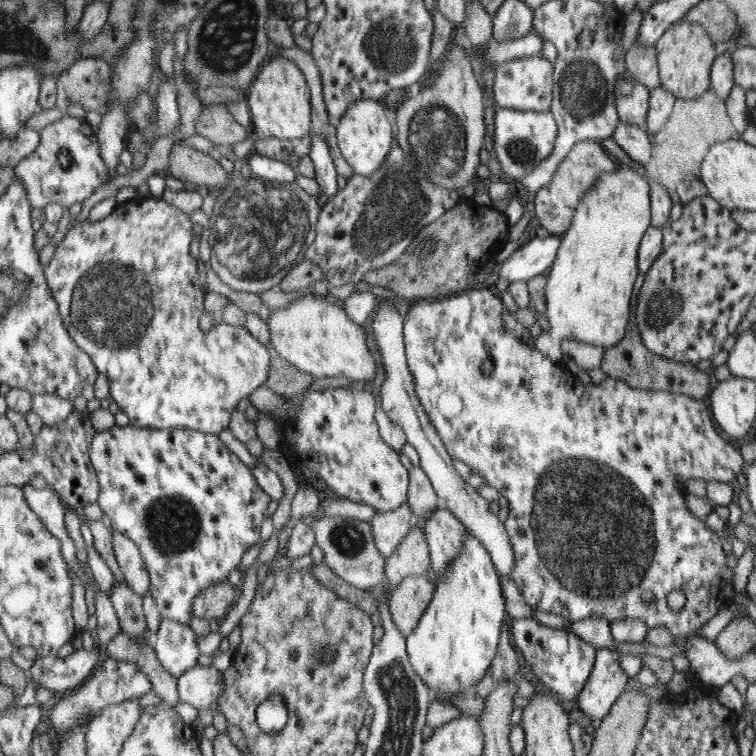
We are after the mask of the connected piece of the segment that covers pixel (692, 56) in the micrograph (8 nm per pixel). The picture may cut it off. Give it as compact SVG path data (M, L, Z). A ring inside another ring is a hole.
M680 19L659 38L654 48L657 50L657 65L662 87L681 99L697 98L708 92L710 68L716 58L716 52L701 22Z

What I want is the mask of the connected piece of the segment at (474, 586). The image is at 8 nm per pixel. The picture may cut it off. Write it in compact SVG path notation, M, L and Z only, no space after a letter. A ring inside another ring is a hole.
M468 531L460 556L448 565L442 577L431 577L436 582L435 596L414 632L407 636L407 652L416 674L433 692L434 700L451 704L456 693L476 690L477 682L496 657L504 619L501 576L494 570L490 551Z

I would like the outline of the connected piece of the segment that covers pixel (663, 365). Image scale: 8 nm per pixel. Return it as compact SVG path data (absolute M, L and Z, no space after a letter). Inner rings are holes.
M639 273L637 275L633 287L634 290L631 291L630 318L626 326L624 340L620 341L618 345L612 345L612 347L604 349L604 361L602 361L600 368L602 372L608 375L608 378L612 377L613 379L623 381L630 387L636 387L640 390L684 392L686 396L705 400L704 396L708 394L708 388L710 388L710 378L706 376L707 371L702 372L698 376L698 370L694 368L693 363L689 363L688 366L678 366L678 362L672 360L672 358L662 358L658 354L652 354L652 351L648 350L645 345L643 336L640 334L640 330L638 330L638 325L636 325L636 298L640 294L645 280L645 274ZM676 388L682 388L682 390L676 390Z

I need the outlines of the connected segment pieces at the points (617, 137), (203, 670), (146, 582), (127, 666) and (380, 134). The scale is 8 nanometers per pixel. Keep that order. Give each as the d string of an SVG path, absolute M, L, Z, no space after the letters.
M622 122L616 125L616 130L612 134L613 140L636 162L646 166L652 158L652 135L636 124Z
M196 664L177 678L177 690L179 700L200 709L215 708L227 687L220 670Z
M113 528L111 533L114 554L120 570L124 573L125 582L143 598L146 592L151 590L151 572L147 570L142 552L127 535L123 535Z
M109 658L94 672L94 676L86 680L75 690L63 693L60 700L46 710L45 720L49 724L56 747L66 738L71 737L72 731L84 727L92 714L106 706L115 705L128 699L137 699L142 694L152 691L151 679L144 674L134 663Z
M360 99L352 102L351 108L335 124L337 144L344 160L350 164L356 174L370 176L384 164L386 155L392 147L392 130L386 118L382 104L372 99Z

